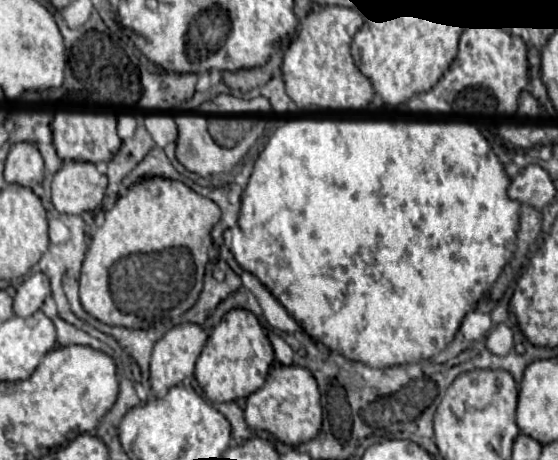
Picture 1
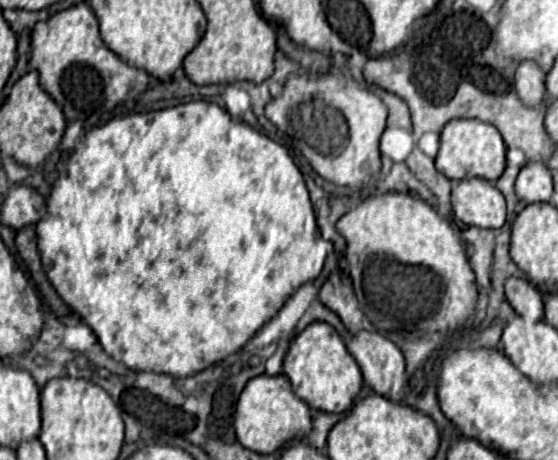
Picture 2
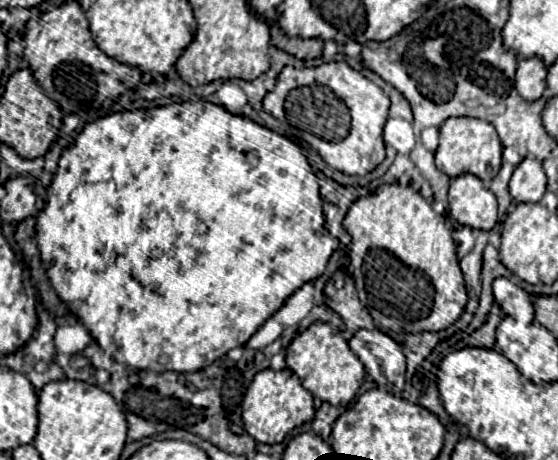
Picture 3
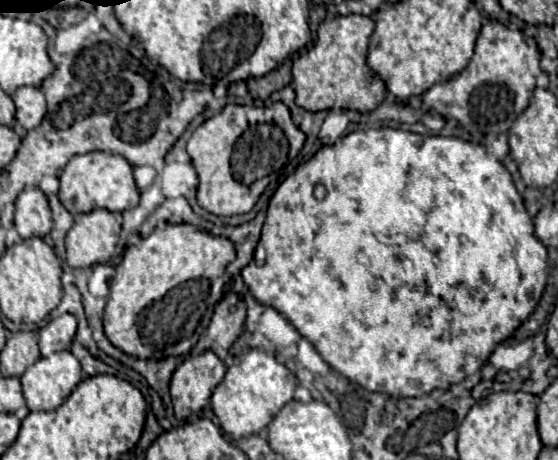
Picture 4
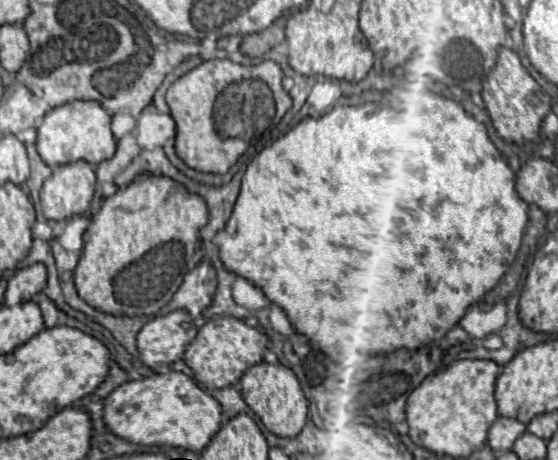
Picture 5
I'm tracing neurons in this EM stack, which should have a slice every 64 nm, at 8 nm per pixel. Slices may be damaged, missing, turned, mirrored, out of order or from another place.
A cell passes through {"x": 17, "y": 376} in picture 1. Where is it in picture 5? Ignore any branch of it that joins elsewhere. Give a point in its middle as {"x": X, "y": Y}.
{"x": 10, "y": 328}

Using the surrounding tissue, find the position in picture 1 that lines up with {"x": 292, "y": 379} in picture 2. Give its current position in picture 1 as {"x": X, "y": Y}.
{"x": 265, "y": 367}

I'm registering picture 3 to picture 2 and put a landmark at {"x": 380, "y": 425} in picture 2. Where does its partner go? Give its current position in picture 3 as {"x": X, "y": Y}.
{"x": 384, "y": 421}

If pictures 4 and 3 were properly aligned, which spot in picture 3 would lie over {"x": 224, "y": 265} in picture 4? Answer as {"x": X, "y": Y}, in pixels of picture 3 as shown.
{"x": 352, "y": 229}

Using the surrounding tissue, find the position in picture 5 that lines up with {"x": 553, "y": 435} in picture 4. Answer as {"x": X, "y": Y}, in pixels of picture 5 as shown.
{"x": 511, "y": 410}

